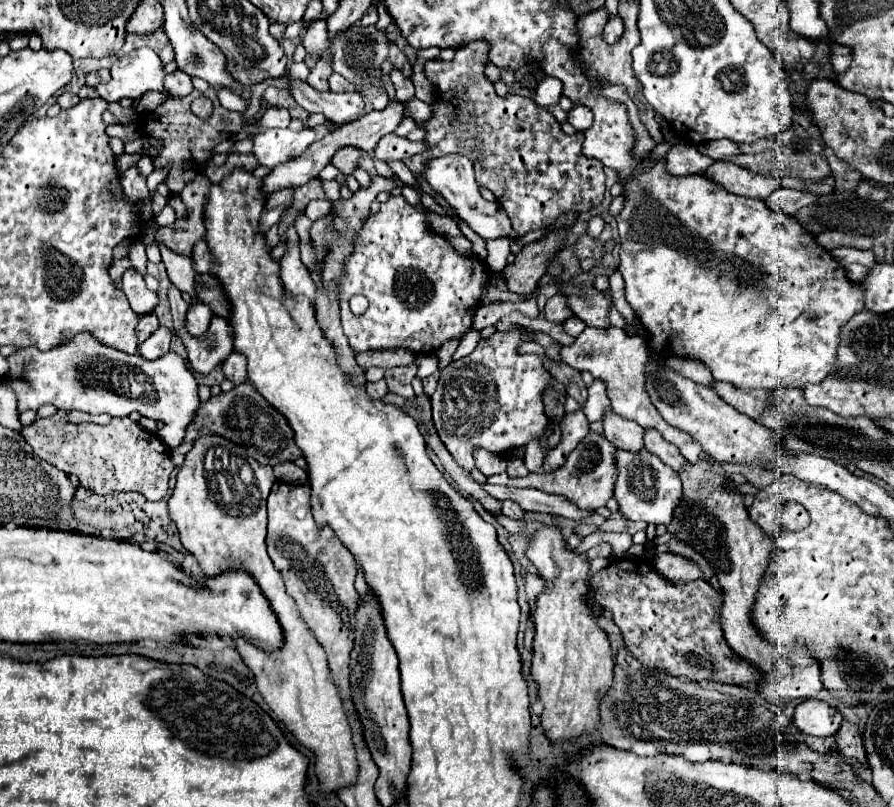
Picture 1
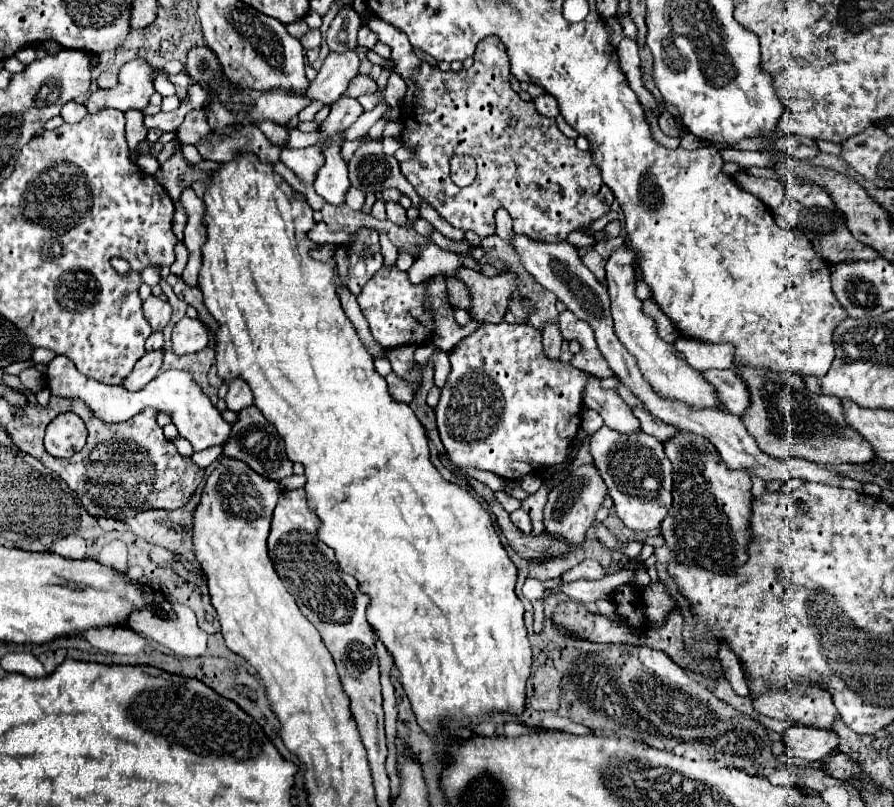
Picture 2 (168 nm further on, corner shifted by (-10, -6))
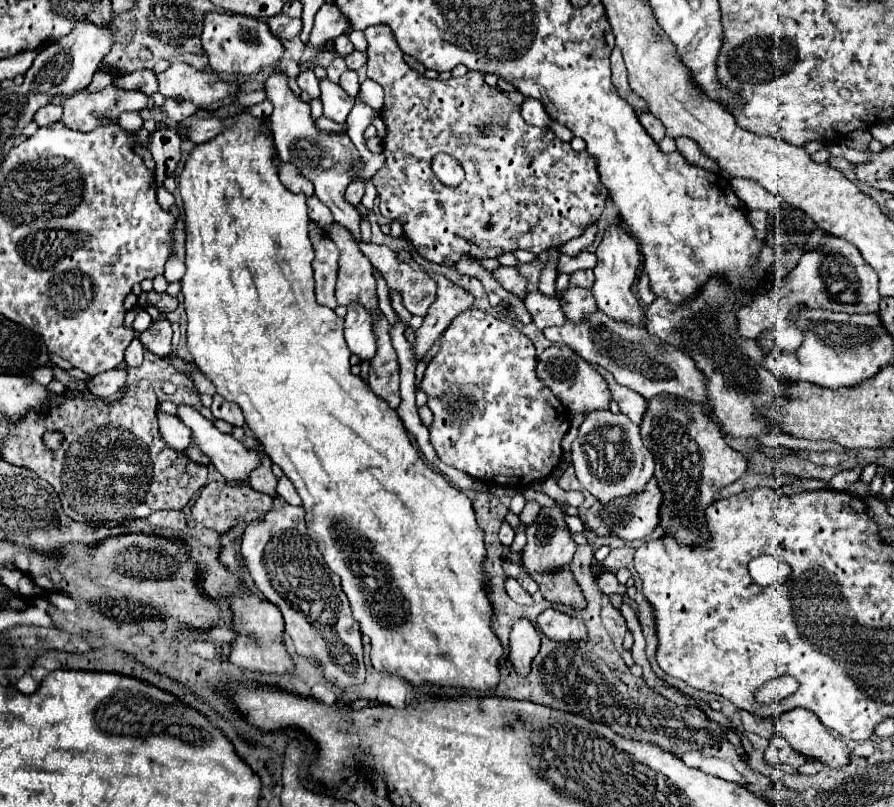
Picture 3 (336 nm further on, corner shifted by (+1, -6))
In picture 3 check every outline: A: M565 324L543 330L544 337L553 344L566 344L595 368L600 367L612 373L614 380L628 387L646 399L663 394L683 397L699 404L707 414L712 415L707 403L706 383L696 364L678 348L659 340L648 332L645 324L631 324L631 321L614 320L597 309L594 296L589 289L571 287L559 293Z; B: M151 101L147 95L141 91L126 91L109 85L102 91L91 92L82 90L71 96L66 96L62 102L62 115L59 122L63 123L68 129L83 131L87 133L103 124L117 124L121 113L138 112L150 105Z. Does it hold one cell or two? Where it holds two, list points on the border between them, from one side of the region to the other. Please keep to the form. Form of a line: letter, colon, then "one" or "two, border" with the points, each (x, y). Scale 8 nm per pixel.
A: two, border (597, 309), (592, 315), (584, 319), (574, 320), (567, 316), (565, 317)
B: one

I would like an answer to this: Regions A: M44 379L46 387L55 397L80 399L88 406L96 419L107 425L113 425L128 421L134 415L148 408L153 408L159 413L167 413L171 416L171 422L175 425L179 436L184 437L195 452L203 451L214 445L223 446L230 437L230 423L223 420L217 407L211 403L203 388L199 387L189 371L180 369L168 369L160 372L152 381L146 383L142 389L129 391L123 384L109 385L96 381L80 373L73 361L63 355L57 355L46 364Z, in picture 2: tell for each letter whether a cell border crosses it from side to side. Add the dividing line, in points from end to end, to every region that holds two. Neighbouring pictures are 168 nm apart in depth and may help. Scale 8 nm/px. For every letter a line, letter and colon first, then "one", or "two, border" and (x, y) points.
A: one

